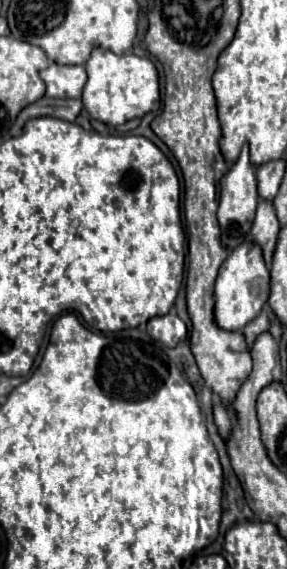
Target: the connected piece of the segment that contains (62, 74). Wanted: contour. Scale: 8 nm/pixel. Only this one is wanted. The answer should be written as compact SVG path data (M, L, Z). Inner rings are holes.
M50 64L40 72L46 84L46 96L50 98L80 98L86 84L84 66L60 66Z

